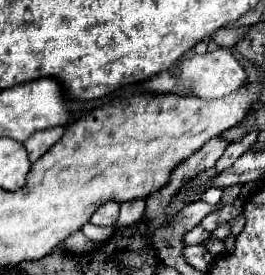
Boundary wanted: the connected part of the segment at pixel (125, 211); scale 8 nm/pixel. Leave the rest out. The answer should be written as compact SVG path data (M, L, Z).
M133 199L127 203L121 203L121 213L117 221L117 229L125 229L127 225L137 223L145 213L145 201L143 199Z

